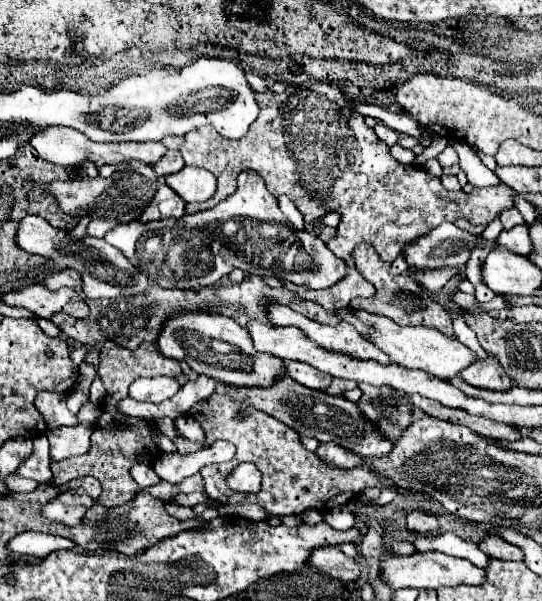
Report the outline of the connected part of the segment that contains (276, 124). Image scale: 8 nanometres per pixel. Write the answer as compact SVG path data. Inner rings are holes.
M309 85L309 89L287 87L283 93L265 91L275 97L277 105L269 105L269 111L259 111L257 121L249 127L243 139L225 139L215 129L211 129L211 125L203 125L199 129L189 131L179 149L185 159L185 165L201 167L217 175L215 195L205 203L187 203L185 213L215 207L219 201L223 201L235 191L237 175L243 169L253 169L265 179L269 193L275 197L287 195L303 213L305 221L317 221L331 209L343 215L337 227L337 235L327 243L327 247L333 251L335 257L347 263L347 275L333 287L321 291L303 289L281 279L283 287L295 291L301 299L321 303L325 309L335 311L349 307L349 301L355 297L373 297L375 287L363 281L351 257L351 251L359 243L373 245L379 257L391 264L407 243L411 243L415 237L427 235L443 221L455 221L463 217L473 225L487 225L505 209L515 207L513 201L519 195L503 183L493 187L474 188L471 193L453 193L441 185L439 177L429 175L425 169L395 161L389 155L389 147L377 139L371 127L365 125L363 115L335 113L335 101L331 103L331 111L323 111L323 97L321 101L317 101L317 95L313 95L317 91L313 89L315 85ZM305 101L309 101L311 105L307 113L303 109Z

